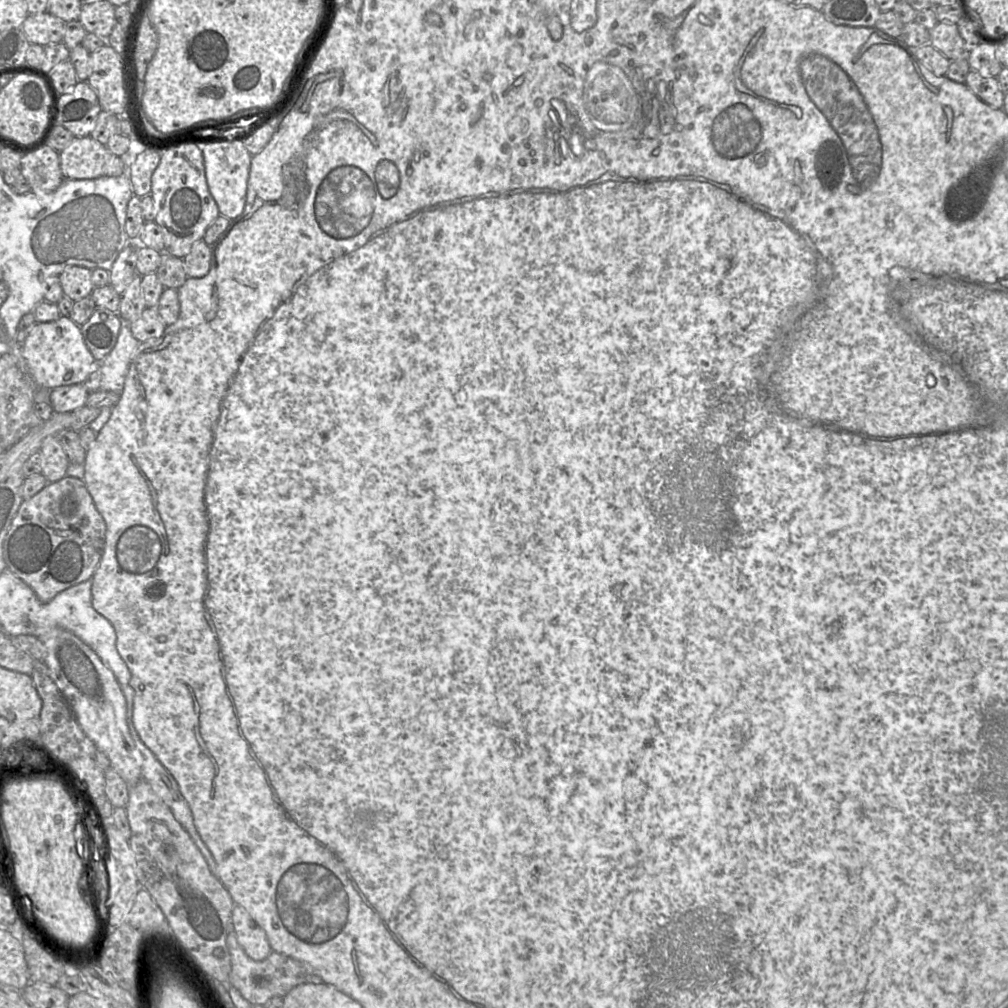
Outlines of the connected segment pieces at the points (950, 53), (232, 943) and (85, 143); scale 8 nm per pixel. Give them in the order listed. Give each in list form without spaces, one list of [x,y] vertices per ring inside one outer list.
[[[938,22],[930,31],[930,44],[950,61],[966,58],[963,39],[955,23]]]
[[[233,931],[227,936],[227,947],[231,959],[229,983],[252,1005],[265,1005],[273,997],[284,997],[300,984],[320,982],[308,966],[287,955],[272,952],[262,961],[251,959],[238,944]]]
[[[90,136],[75,137],[59,157],[64,179],[120,176],[126,172],[121,158]]]

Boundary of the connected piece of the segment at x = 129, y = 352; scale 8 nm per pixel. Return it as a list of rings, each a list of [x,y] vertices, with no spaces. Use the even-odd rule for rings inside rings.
[[[122,321],[117,343],[109,357],[100,364],[101,388],[114,393],[122,392],[129,366],[142,345]]]

